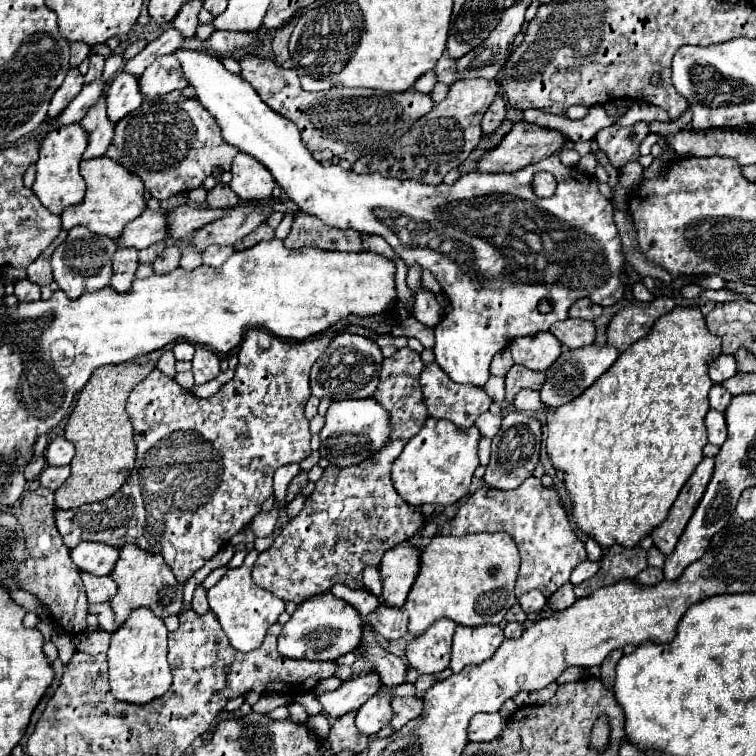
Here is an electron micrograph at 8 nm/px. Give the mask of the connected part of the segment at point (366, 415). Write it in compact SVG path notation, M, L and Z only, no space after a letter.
M372 397L360 401L356 399L332 401L326 411L326 423L320 431L320 437L322 437L320 455L326 457L332 465L340 465L340 467L358 465L364 459L376 455L386 445L390 437L390 415Z

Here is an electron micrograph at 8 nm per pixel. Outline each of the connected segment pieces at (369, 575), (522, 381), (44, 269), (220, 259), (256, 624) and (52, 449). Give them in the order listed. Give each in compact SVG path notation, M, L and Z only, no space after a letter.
M366 567L362 573L362 581L366 588L377 596L380 603L383 601L382 594L382 581L376 567Z
M512 365L512 369L506 375L506 403L514 403L516 393L522 389L540 391L544 381L546 381L546 373L530 371L528 367L522 365Z
M60 231L60 235L50 243L50 247L44 249L42 255L38 255L38 259L34 263L28 265L28 279L36 285L50 285L54 279L52 279L52 267L50 267L50 257L54 253L54 249L66 239L66 231Z
M210 245L204 253L202 253L202 263L208 267L220 267L230 255L234 253L232 247L224 247L224 245Z
M250 551L242 567L228 569L226 575L214 587L210 587L206 593L208 603L210 603L210 611L218 617L232 647L242 651L242 653L258 649L262 645L270 625L274 625L278 621L280 613L284 611L282 599L278 599L274 593L270 593L266 589L260 589L252 581L250 571L252 571L252 565L256 563L256 559L258 559L258 551Z
M54 437L46 449L48 465L68 465L74 457L74 445L64 437Z

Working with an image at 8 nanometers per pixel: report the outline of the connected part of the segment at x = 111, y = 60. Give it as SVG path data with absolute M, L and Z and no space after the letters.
M110 55L108 59L106 59L106 67L104 67L104 77L106 79L112 79L120 69L122 69L122 65L124 65L124 57L120 57L120 55Z

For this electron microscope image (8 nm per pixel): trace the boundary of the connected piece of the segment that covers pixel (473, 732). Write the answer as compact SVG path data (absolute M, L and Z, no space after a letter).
M478 713L470 719L468 739L470 741L492 741L506 727L506 719L500 713Z

